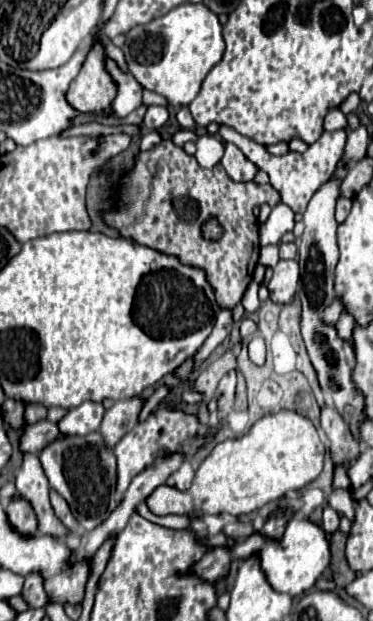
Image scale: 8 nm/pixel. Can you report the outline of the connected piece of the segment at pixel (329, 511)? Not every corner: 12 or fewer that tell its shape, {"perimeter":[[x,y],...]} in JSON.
{"perimeter":[[331,506],[323,510],[323,528],[327,534],[339,530],[339,512]]}

